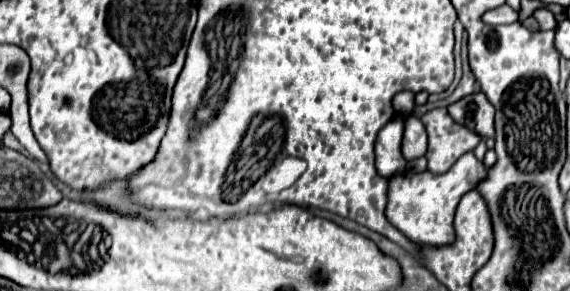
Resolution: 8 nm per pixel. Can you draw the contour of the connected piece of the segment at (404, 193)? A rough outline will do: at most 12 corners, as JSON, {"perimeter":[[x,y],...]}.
{"perimeter":[[473,152],[445,174],[391,178],[387,218],[419,244],[455,240],[453,214],[485,178]]}

